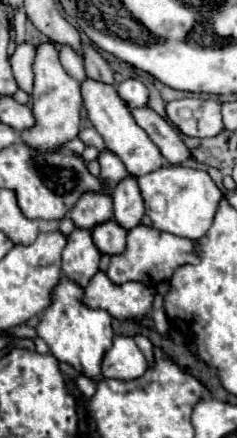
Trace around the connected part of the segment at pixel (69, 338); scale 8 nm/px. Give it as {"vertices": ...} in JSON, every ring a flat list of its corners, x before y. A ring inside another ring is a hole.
{"vertices":[[62,277,54,289,54,301,42,313,36,331,38,331,38,337,50,347,52,355,58,361,68,363,70,367,76,369,76,373,92,381,100,381,102,359,106,351,112,347,112,339,114,339,114,331,110,323,112,323,112,317,106,311,88,309,86,305,82,305,82,287]]}

